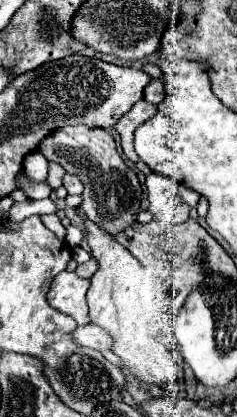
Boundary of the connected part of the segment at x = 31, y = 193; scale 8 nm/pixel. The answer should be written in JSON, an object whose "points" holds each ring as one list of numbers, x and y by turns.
{"points":[[20,176,20,188,22,188,22,192,24,192,28,198,32,198,32,200,48,198,50,192,52,192,52,188,50,188,48,184,34,184,34,186,30,186,24,176]]}

